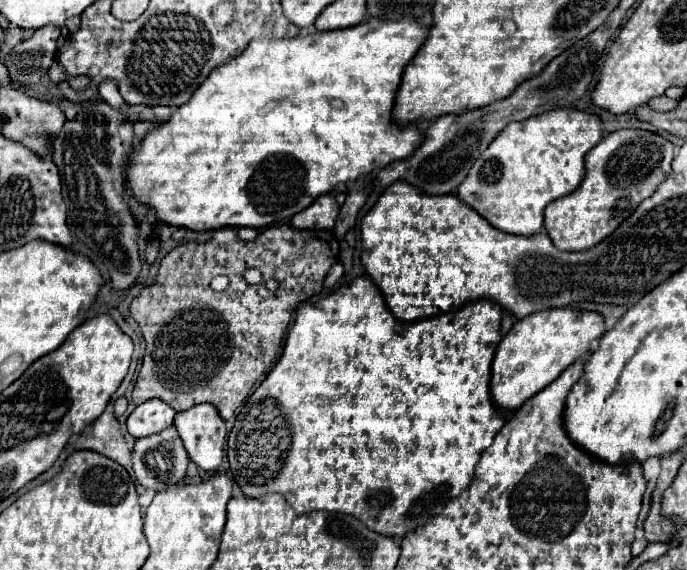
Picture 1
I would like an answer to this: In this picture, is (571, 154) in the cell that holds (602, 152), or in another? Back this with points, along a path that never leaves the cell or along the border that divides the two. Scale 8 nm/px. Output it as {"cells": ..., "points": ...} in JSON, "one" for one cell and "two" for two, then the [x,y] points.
{"cells":"two","points":[[544,229],[545,207],[551,201],[555,201],[559,197],[566,197],[577,190],[586,173],[585,155],[599,143],[604,134]]}

